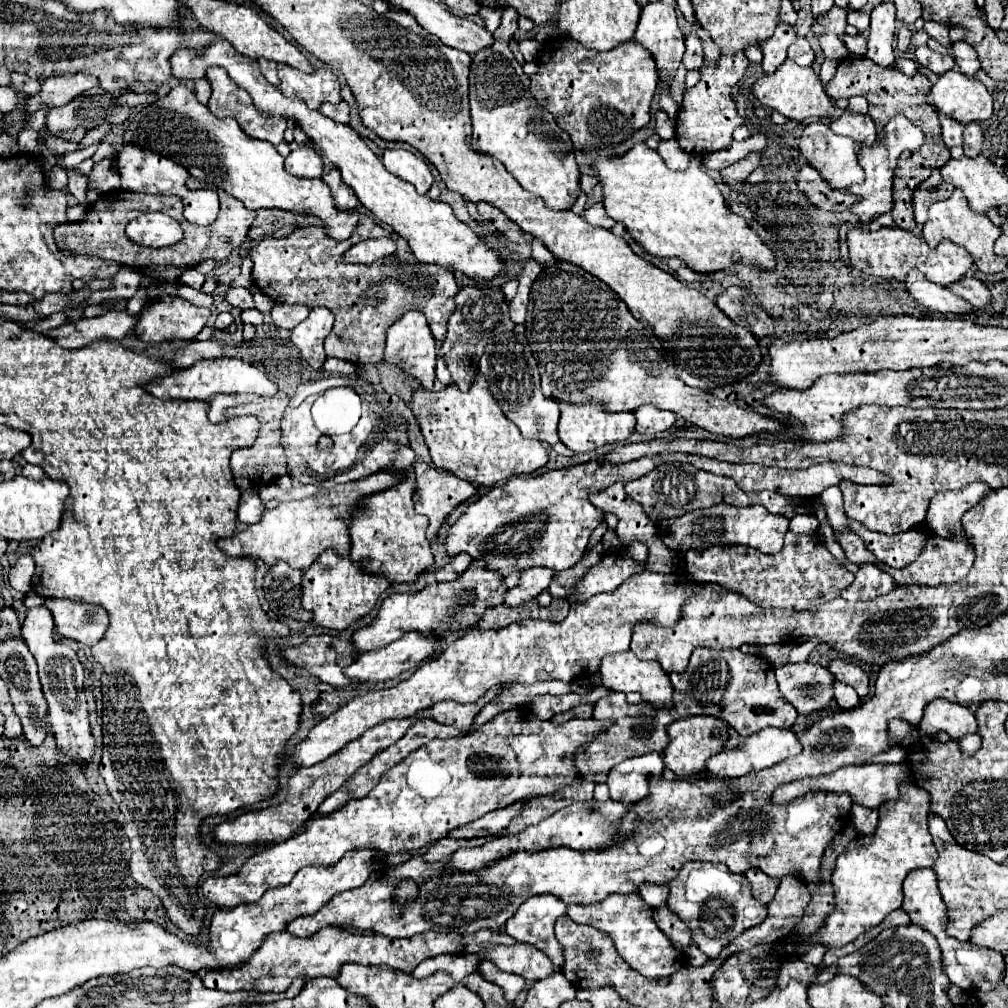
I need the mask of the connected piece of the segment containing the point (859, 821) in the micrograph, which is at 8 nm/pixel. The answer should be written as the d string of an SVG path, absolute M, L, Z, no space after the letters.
M852 803L852 823L856 825L856 831L860 835L874 833L878 825L878 809L870 809L860 803Z

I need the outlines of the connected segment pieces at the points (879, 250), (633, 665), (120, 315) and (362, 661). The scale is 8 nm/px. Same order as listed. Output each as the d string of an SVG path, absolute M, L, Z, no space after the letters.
M882 227L878 231L852 229L848 231L848 249L850 249L850 263L856 269L868 275L882 277L886 281L894 279L894 281L904 283L908 271L918 269L926 275L926 279L940 283L940 285L950 285L950 283L960 281L972 267L972 257L968 255L964 247L958 247L952 241L942 241L940 247L936 247L936 251L930 251L924 239L900 227Z
M624 651L624 653L616 653L616 655L606 655L600 663L600 675L604 681L604 687L612 689L612 691L622 691L622 693L630 693L636 691L642 695L642 699L646 703L650 703L656 709L670 709L672 707L672 685L670 685L670 677L666 671L662 671L660 663L656 661L642 661L638 659L632 651Z
M106 311L94 319L80 319L78 323L66 323L56 329L46 331L46 337L56 339L60 347L76 349L86 347L96 339L122 339L128 331L134 329L138 317L128 315L126 311Z
M411 631L380 651L366 651L352 665L348 665L344 673L350 679L360 679L366 683L388 681L432 657L438 649L440 639L424 639L424 635Z

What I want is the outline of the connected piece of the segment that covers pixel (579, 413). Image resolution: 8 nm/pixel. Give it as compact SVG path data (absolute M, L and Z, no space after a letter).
M560 403L560 423L558 423L558 435L560 441L572 449L574 453L590 453L604 445L622 443L626 441L634 431L634 415L632 413L608 413L602 409L602 405L570 405Z

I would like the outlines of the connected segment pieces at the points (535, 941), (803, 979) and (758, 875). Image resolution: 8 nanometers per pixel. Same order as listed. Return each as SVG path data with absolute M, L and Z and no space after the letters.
M538 895L518 907L512 919L508 919L506 931L518 943L530 943L536 949L544 951L552 959L556 971L560 973L564 953L558 939L554 937L554 923L564 913L566 903L562 903L558 897Z
M784 961L778 973L778 987L784 989L792 979L800 979L800 983L806 983L808 987L816 981L816 975L818 975L818 967L814 965L808 965L804 961Z
M748 869L744 875L752 883L752 893L756 899L760 899L762 903L770 903L774 899L774 893L776 893L776 887L780 885L780 879L772 879L772 877L764 875L760 869Z

